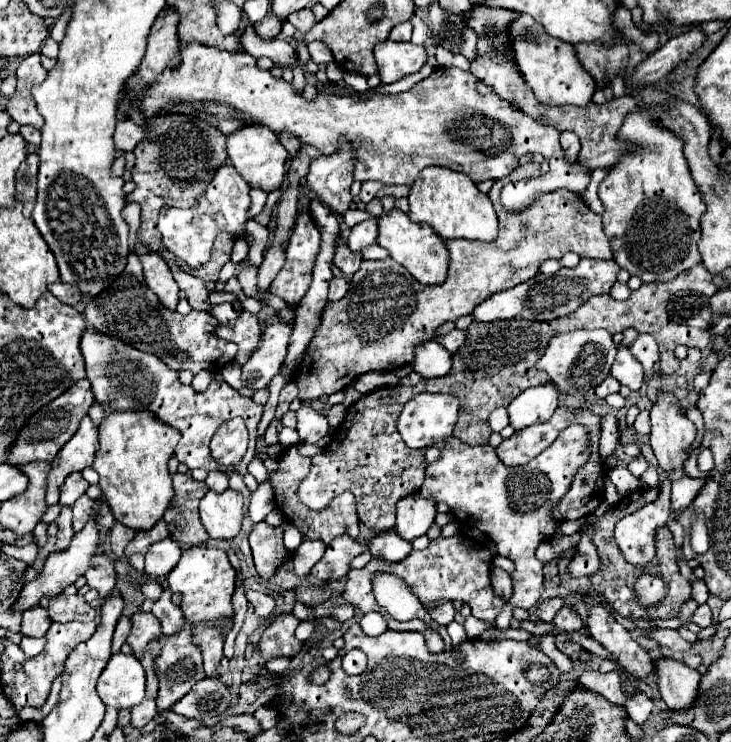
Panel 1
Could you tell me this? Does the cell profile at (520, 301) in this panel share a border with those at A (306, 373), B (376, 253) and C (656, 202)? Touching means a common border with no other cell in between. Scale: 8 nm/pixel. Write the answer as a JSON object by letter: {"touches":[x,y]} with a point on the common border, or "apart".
{"A":{"touches":[504,290]},"B":"apart","C":{"touches":[616,263]}}

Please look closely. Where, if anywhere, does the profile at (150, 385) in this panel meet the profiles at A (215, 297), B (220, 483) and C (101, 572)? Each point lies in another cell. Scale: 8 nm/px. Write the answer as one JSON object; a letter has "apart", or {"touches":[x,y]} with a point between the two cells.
{"A":"apart","B":{"touches":[220,471]},"C":"apart"}

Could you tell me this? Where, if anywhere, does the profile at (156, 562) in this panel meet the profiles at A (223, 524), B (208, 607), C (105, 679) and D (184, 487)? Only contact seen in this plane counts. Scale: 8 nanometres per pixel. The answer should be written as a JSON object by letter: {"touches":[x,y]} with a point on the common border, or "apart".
{"A":"apart","B":{"touches":[176,564]},"C":"apart","D":{"touches":[173,540]}}

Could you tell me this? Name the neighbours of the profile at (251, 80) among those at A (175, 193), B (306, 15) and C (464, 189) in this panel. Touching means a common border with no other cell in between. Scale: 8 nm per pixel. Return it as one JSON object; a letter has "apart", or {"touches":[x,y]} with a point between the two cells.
{"A":{"touches":[183,114]},"B":"apart","C":{"touches":[445,167]}}

